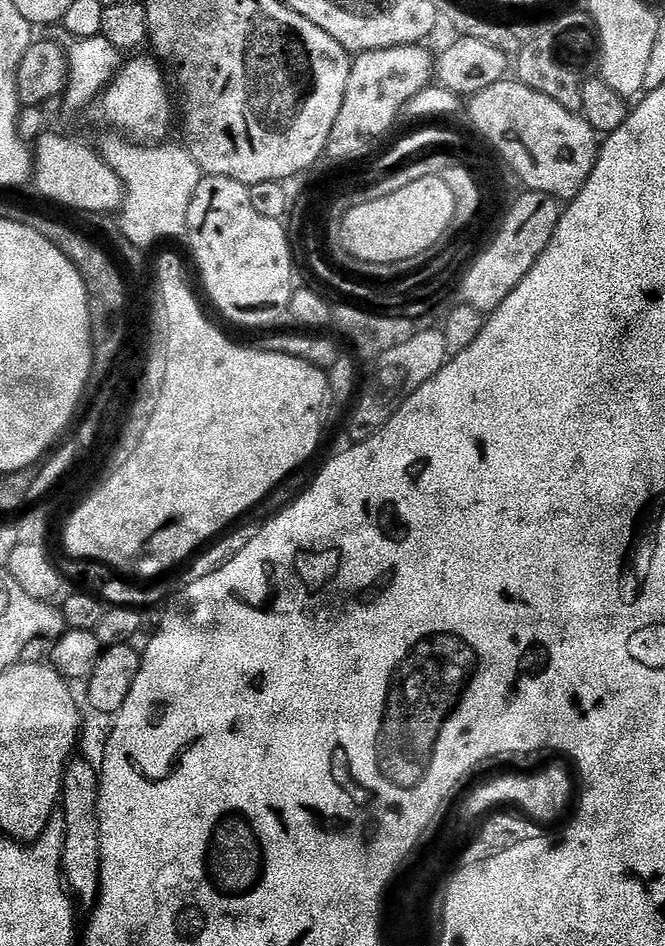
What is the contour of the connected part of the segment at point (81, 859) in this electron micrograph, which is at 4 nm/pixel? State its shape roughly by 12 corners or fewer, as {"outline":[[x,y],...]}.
{"outline":[[73,758],[60,792],[65,885],[100,894],[100,777]]}

